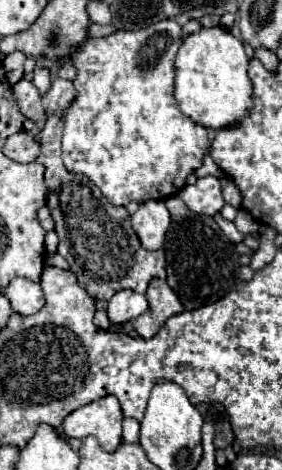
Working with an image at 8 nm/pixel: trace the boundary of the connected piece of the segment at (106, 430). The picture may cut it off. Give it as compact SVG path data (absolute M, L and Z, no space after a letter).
M105 396L95 402L81 406L71 412L63 422L63 432L67 438L87 438L95 436L103 450L113 452L121 440L121 406L115 396Z

